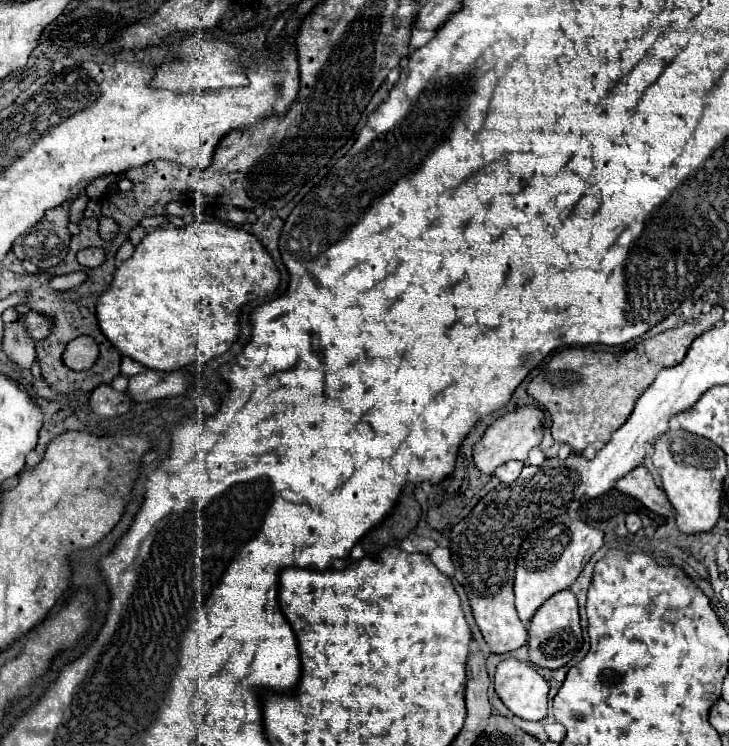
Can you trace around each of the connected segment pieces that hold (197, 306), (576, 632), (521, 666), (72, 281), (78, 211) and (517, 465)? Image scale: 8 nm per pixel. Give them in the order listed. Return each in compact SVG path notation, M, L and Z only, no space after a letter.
M194 222L186 228L158 228L144 236L132 258L114 272L112 284L96 306L104 336L128 356L152 370L178 370L190 364L206 364L232 348L240 336L240 310L256 296L272 294L280 284L280 272L262 242L242 228L222 222Z
M564 590L560 594L554 594L540 610L532 616L532 622L528 624L528 652L530 660L536 666L556 670L564 664L568 664L576 652L582 648L582 628L580 628L580 618L578 618L578 602L570 590Z
M502 660L496 666L494 690L504 706L522 720L542 722L548 714L548 682L526 662Z
M76 271L66 276L55 277L50 282L50 287L54 290L67 290L82 284L87 279L84 271Z
M80 194L74 202L72 202L72 208L70 208L70 222L78 224L82 218L84 218L84 210L86 210L86 204L88 204L88 196L86 194Z
M510 460L510 462L502 464L502 466L498 466L498 468L496 468L496 472L494 472L494 476L496 476L500 482L512 484L512 482L518 478L518 474L520 474L520 470L522 470L522 468L524 468L524 464L522 464L522 462Z

